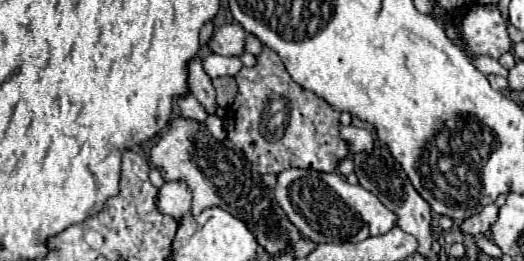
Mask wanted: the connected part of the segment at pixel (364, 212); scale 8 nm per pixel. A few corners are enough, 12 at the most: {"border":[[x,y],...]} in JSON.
{"border":[[285,169],[273,189],[315,243],[385,235],[397,215],[343,175]]}

